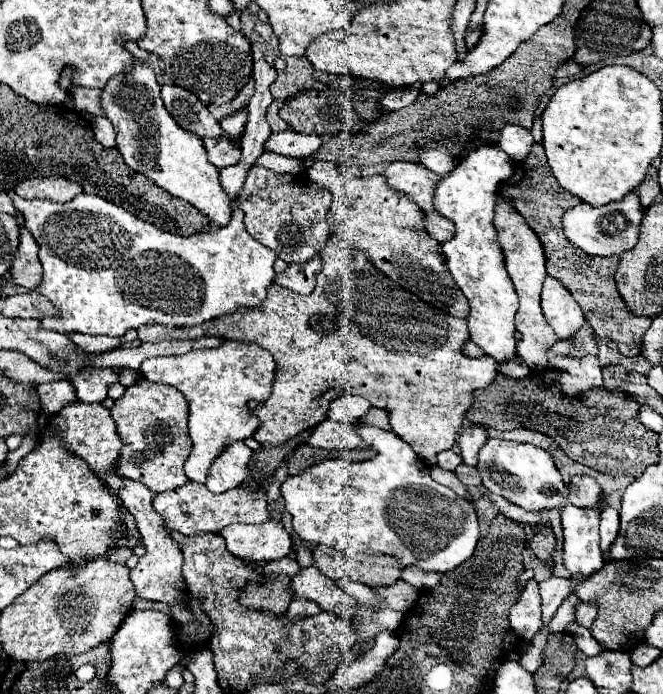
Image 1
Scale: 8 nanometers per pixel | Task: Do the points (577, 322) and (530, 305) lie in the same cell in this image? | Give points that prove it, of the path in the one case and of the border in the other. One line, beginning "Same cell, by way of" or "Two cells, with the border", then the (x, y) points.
Two cells, with the border (547, 275), (541, 291), (541, 309), (550, 328), (559, 336), (559, 341)

